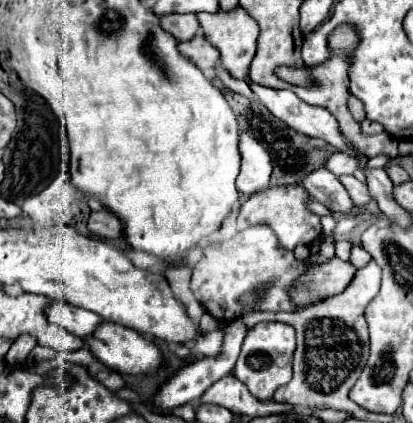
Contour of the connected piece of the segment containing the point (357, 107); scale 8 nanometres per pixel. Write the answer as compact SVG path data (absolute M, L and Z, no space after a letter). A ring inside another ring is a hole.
M355 96L349 98L349 110L351 110L351 114L355 116L357 122L363 122L363 120L367 118L367 116L365 116L365 108L363 108L363 102L357 100Z

